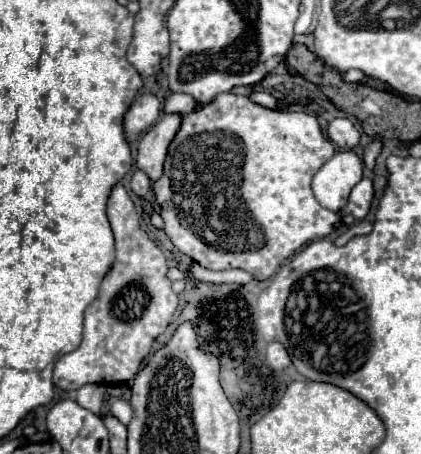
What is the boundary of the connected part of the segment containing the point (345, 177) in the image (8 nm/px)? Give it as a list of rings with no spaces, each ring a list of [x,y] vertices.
[[[353,151],[335,153],[313,177],[313,195],[329,211],[339,213],[347,195],[363,179],[363,161]]]

